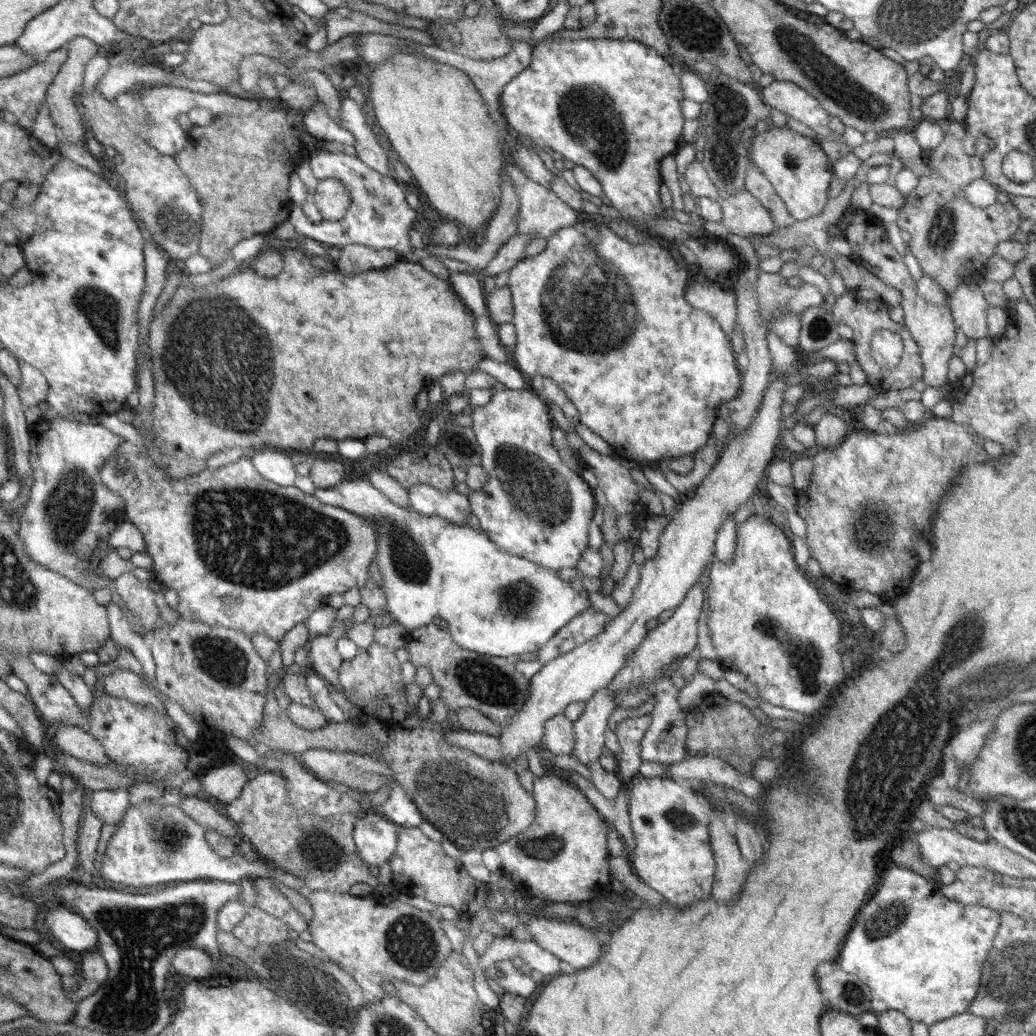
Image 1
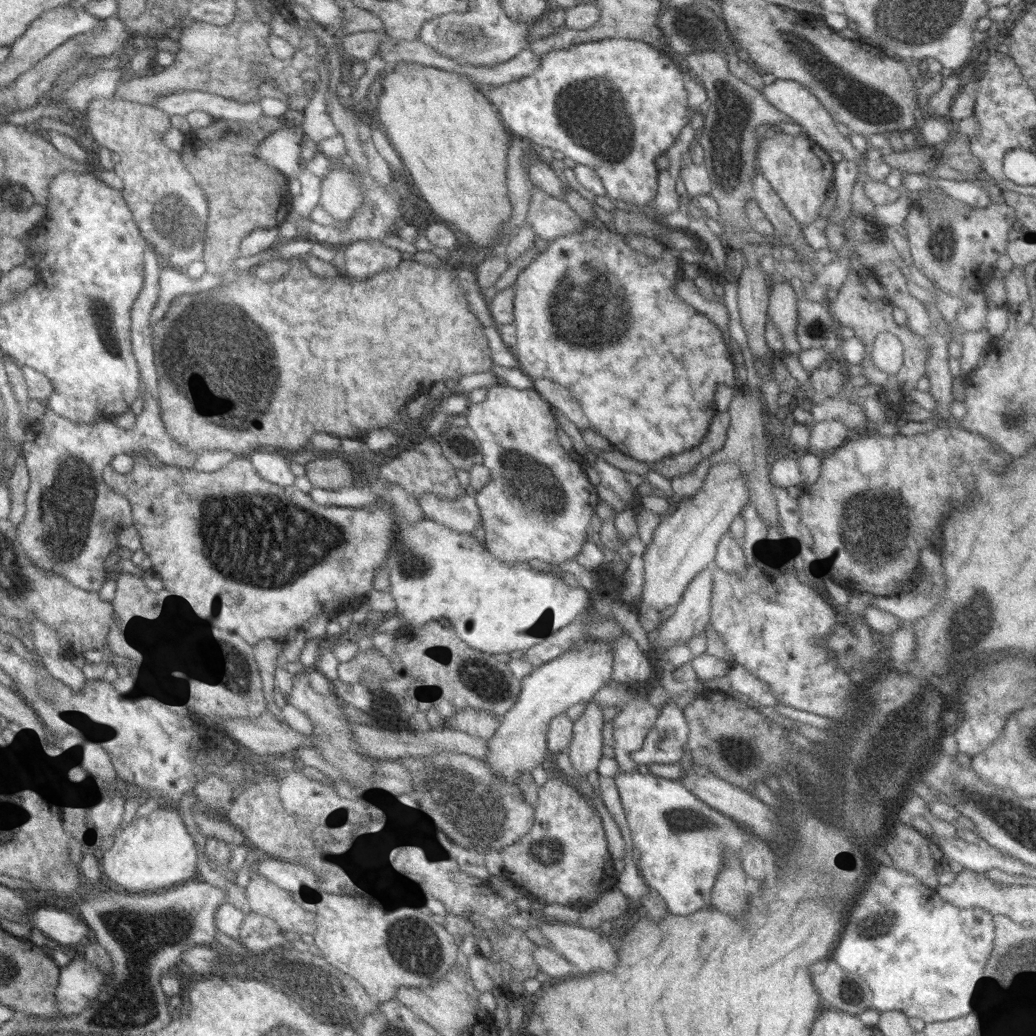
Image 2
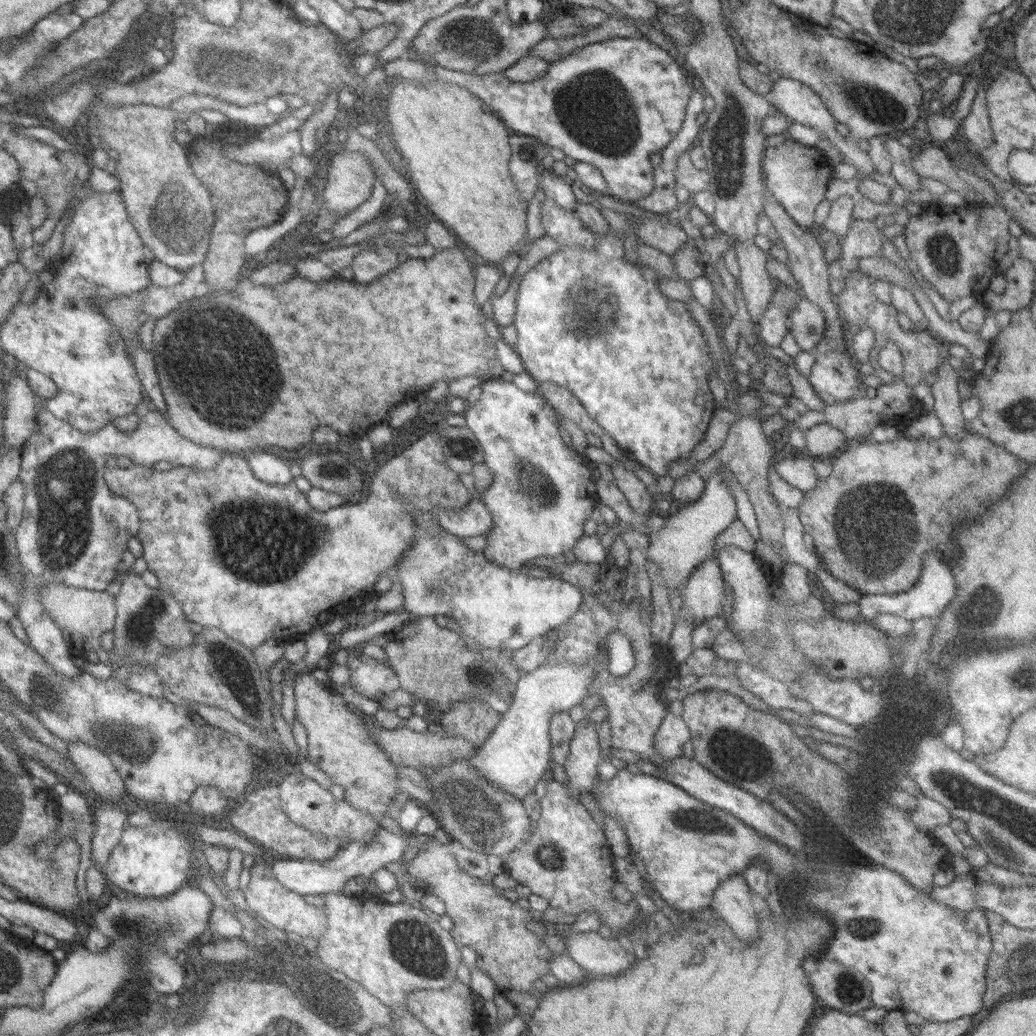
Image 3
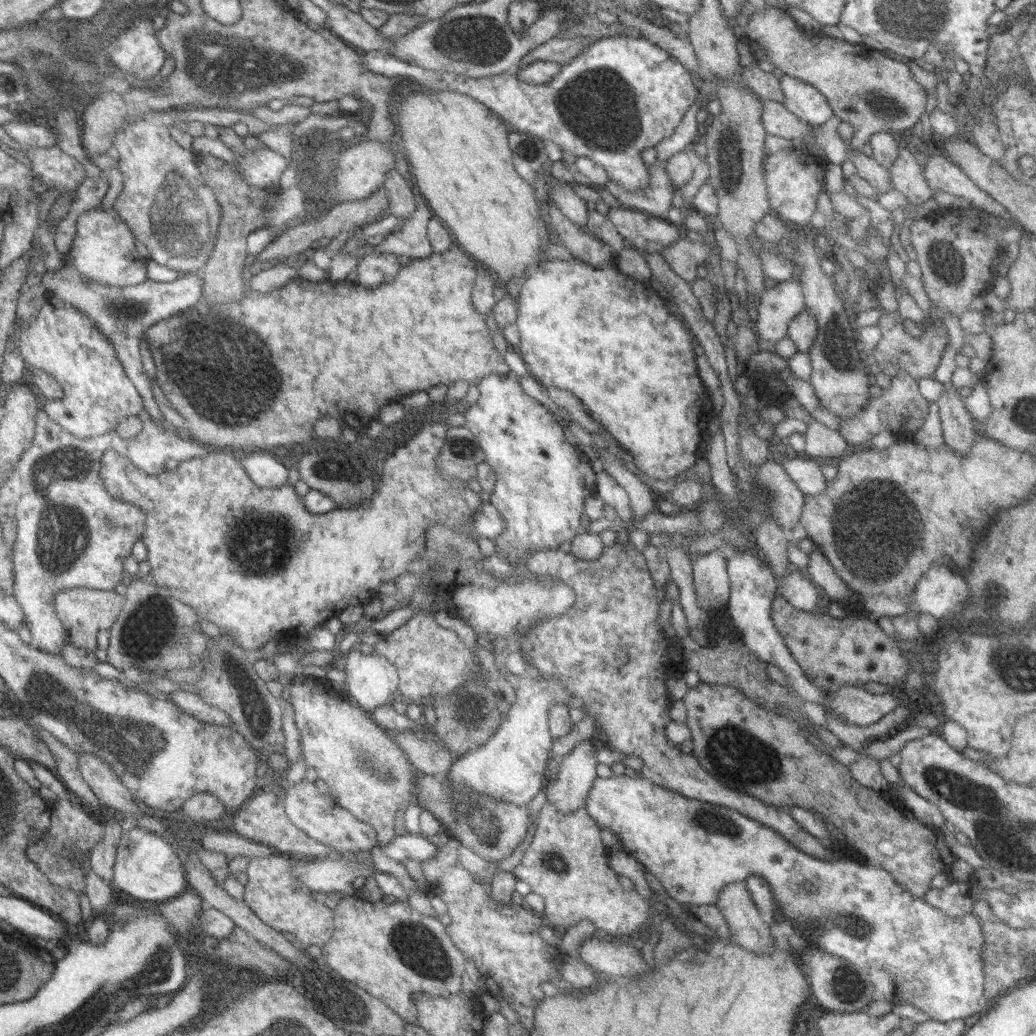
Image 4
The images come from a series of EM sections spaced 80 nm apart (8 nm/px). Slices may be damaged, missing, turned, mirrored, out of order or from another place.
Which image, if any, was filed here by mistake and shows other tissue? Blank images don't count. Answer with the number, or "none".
none

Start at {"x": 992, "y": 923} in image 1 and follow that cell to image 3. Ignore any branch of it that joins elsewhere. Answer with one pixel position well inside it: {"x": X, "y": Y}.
{"x": 921, "y": 957}

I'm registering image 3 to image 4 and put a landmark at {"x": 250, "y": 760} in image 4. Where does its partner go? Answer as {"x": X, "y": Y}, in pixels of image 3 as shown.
{"x": 250, "y": 760}

